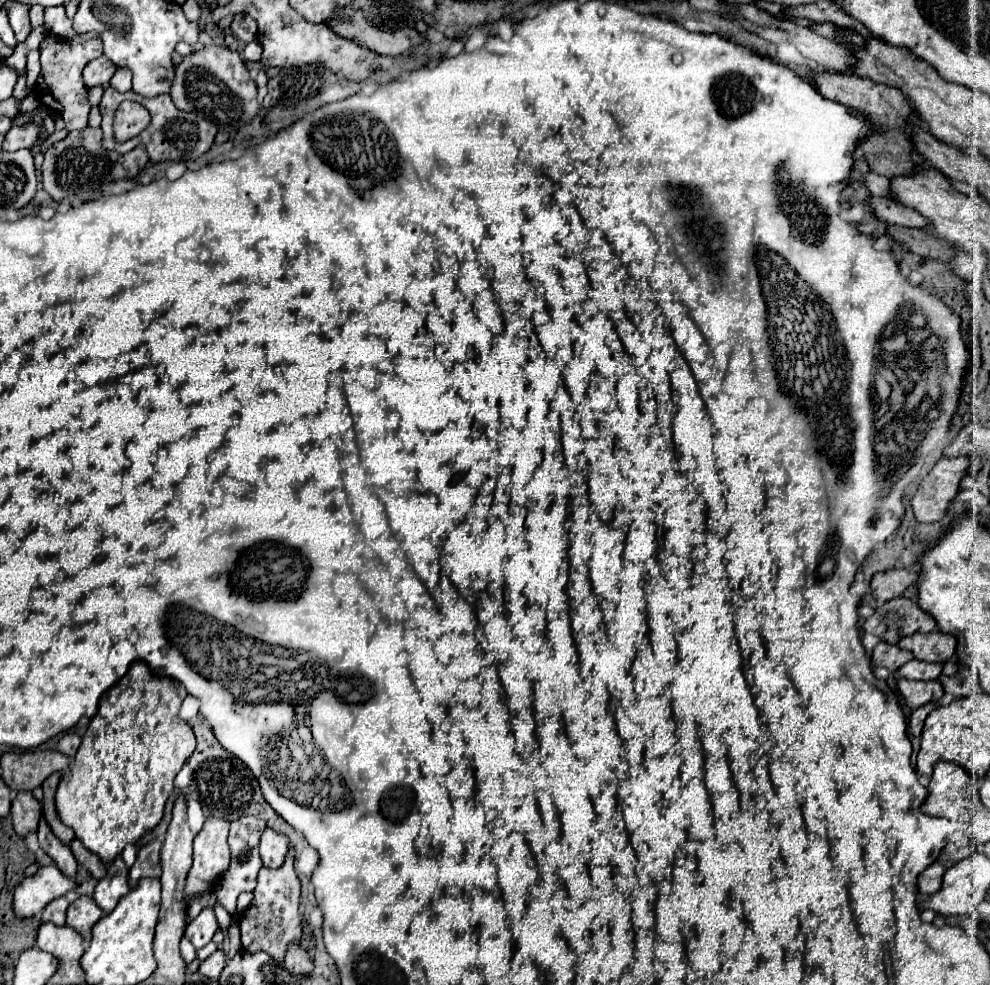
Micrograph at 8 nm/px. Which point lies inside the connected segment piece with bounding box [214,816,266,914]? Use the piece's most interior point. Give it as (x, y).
(240, 876)

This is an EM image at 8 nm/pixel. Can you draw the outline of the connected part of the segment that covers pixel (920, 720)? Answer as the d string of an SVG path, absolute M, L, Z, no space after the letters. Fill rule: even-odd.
M926 704L926 706L922 706L922 708L912 712L912 716L910 716L910 732L912 732L912 736L920 738L920 732L922 732L922 726L924 726L924 718L928 716L928 712L932 708L936 708L936 706L934 704Z

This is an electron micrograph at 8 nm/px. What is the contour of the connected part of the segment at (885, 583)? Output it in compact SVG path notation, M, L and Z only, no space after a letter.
M908 570L880 572L872 580L872 592L878 598L878 602L886 602L900 596L916 580L918 580L918 572L908 572Z

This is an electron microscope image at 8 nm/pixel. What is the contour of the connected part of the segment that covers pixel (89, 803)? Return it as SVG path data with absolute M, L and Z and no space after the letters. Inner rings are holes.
M144 662L132 664L128 674L102 694L98 712L90 720L74 758L74 766L60 778L56 790L56 812L60 820L72 828L76 838L104 864L120 856L126 844L138 842L146 830L152 830L162 820L164 804L174 788L174 778L196 748L192 726L176 718L180 704L182 698L176 694L172 680L154 676Z

